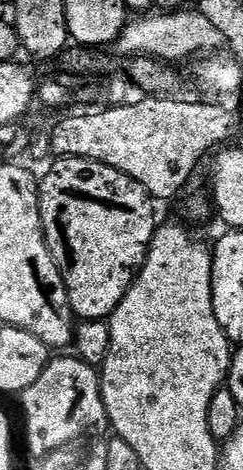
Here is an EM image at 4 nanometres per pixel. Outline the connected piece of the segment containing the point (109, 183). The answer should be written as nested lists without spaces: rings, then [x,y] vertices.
[[[63,156],[53,162],[55,164],[51,166],[50,173],[44,178],[41,177],[38,186],[38,209],[42,215],[42,233],[46,236],[46,245],[56,262],[58,273],[62,275],[62,281],[70,299],[71,313],[79,321],[106,320],[114,313],[116,306],[120,306],[124,294],[133,284],[135,276],[137,276],[138,271],[141,270],[142,264],[146,260],[146,252],[150,248],[150,240],[156,231],[156,223],[154,224],[155,201],[146,193],[144,186],[140,186],[140,182],[128,178],[128,174],[120,174],[120,170],[112,170],[112,166],[104,166],[100,162],[89,160],[88,158],[72,158],[71,156]]]

